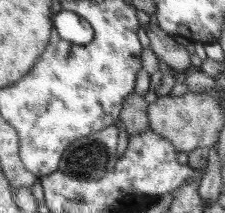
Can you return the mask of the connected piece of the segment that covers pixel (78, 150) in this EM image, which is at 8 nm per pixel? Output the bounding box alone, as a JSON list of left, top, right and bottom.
[58,127,119,179]

